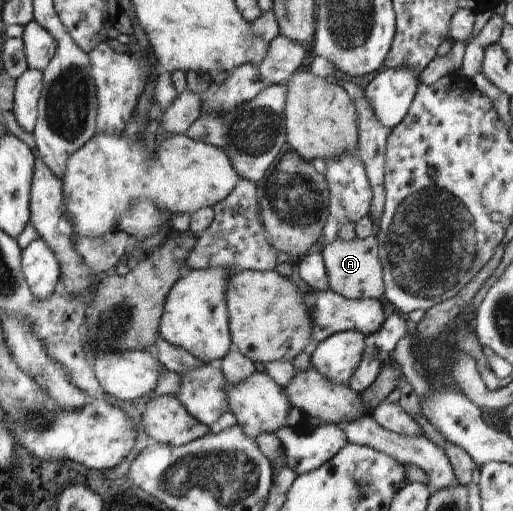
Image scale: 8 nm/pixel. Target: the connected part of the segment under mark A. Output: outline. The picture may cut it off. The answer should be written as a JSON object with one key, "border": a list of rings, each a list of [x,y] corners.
{"border":[[[376,236],[351,240],[336,238],[334,241],[319,247],[328,274],[331,290],[345,298],[361,300],[385,297],[383,267],[379,258],[379,245]]]}

